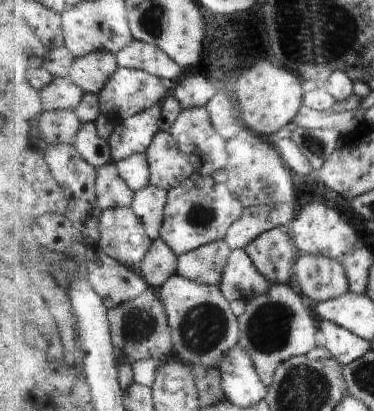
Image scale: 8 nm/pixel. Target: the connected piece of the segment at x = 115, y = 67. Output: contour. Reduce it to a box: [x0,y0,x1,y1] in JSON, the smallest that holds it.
[71,51,120,95]

